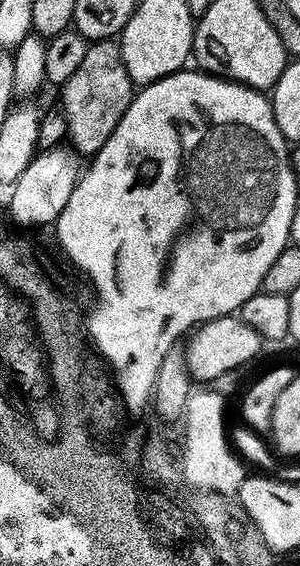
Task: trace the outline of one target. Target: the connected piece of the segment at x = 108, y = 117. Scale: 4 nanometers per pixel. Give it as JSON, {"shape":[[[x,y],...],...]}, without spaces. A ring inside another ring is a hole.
{"shape":[[[116,41],[89,42],[87,56],[75,71],[75,76],[60,87],[61,101],[59,106],[64,111],[68,141],[78,155],[92,156],[98,154],[103,144],[115,132],[119,120],[133,103],[135,83],[127,72],[127,64],[123,62],[123,52]]]}

